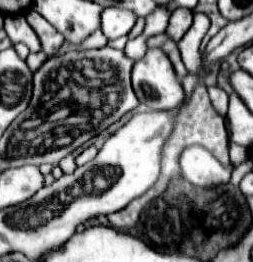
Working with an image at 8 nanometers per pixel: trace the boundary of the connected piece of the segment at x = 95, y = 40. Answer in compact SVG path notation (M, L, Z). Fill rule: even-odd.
M95 31L95 33L91 33L87 39L81 41L81 47L83 47L83 49L101 49L101 47L105 47L105 45L107 45L107 39L105 39L105 35L103 35L101 31Z

